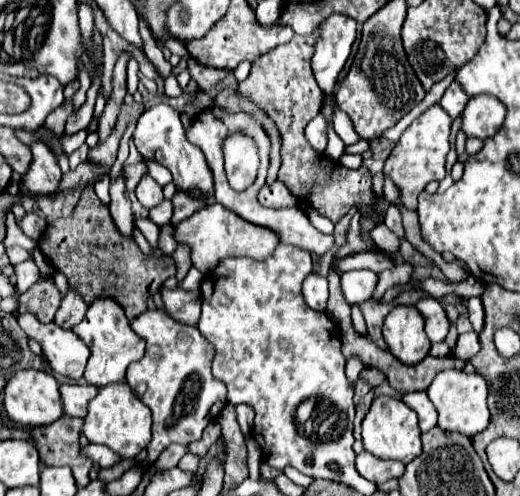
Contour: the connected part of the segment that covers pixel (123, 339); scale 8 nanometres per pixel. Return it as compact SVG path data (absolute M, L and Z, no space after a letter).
M95 299L87 309L85 319L73 327L73 333L79 335L91 351L85 367L85 381L99 389L109 383L123 383L127 367L145 355L143 339L131 331L123 309L113 299Z

